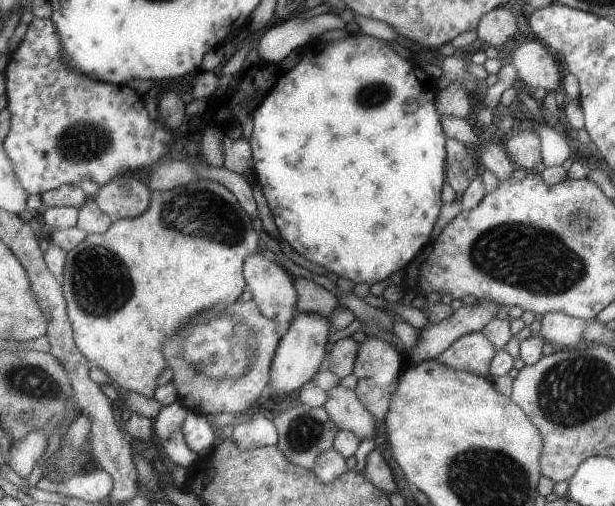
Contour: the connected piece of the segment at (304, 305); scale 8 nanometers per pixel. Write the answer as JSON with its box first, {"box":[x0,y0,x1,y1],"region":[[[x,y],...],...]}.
{"box":[297,277,338,318],"region":[[[304,277],[297,278],[297,313],[321,313],[330,318],[338,306],[338,298],[323,286]]]}

